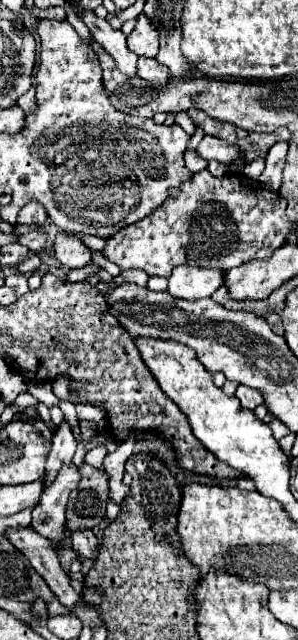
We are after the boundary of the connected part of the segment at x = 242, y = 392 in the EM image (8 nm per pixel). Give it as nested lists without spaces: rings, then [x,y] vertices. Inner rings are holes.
[[[238,385],[235,396],[240,400],[242,407],[250,410],[254,410],[264,402],[264,398],[258,390],[245,385]]]

